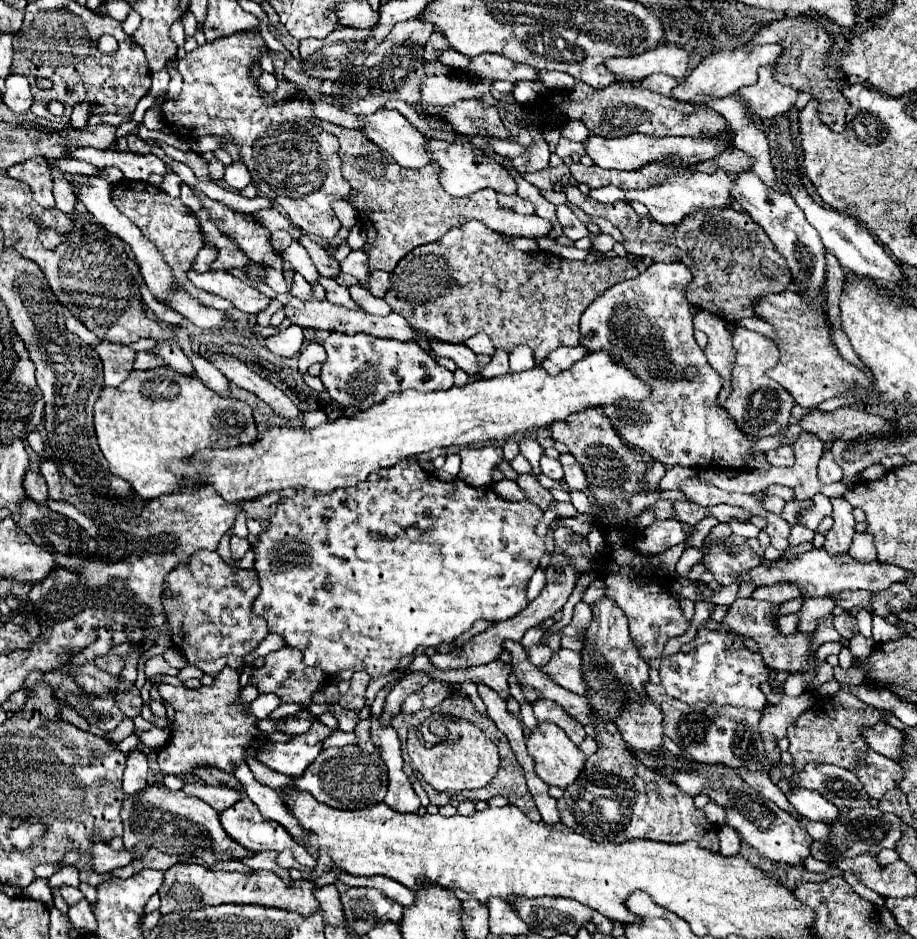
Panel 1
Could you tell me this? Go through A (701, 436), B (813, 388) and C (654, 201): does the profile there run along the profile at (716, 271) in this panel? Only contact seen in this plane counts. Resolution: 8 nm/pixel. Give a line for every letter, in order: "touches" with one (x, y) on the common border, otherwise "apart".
A: touches (686, 267)
B: touches (765, 295)
C: touches (689, 215)

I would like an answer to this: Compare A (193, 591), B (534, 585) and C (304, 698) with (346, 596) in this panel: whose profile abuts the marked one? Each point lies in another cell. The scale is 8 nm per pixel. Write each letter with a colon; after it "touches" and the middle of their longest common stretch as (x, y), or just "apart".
A: touches (254, 600)
B: touches (527, 585)
C: touches (312, 666)

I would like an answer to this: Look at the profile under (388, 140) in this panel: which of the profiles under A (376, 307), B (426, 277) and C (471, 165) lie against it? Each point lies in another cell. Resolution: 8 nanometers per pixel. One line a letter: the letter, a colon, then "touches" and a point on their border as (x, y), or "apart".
A: apart
B: apart
C: touches (426, 150)

